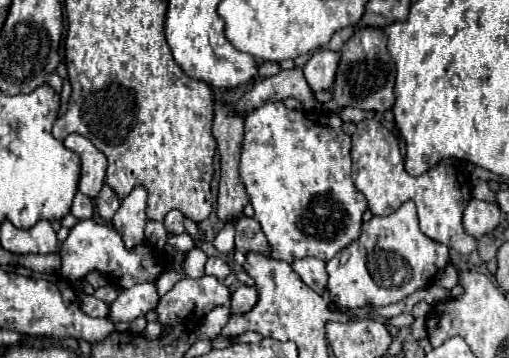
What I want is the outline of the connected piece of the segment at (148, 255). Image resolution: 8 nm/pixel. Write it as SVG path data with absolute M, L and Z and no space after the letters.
M92 219L78 221L70 229L68 239L62 243L60 257L62 257L60 275L70 283L76 279L82 279L86 273L96 269L96 271L108 273L108 281L114 283L116 287L132 287L136 283L156 281L160 277L160 273L166 269L166 261L162 257L158 257L158 261L156 261L156 253L150 245L142 243L136 249L128 251L124 247L122 237L116 233L116 229L112 225L106 225L106 223L98 225Z

